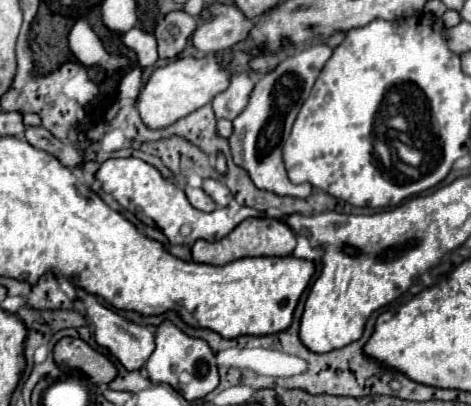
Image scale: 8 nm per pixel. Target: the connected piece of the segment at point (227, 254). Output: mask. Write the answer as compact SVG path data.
M265 216L265 218L247 218L247 220L243 220L223 240L217 240L217 242L197 240L195 246L191 248L191 254L193 254L195 262L229 264L233 260L247 258L247 256L289 256L295 250L295 244L297 244L295 234L285 222Z

